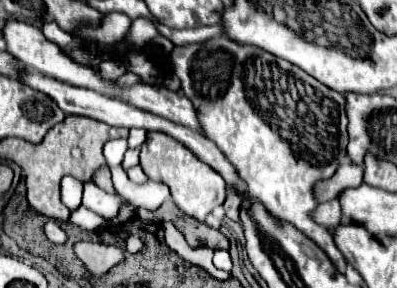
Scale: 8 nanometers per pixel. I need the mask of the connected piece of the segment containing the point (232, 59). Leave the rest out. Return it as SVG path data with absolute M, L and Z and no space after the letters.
M222 36L184 48L174 48L172 58L176 76L182 82L182 92L198 110L198 122L204 136L220 148L220 152L236 168L238 178L246 184L244 190L240 190L236 184L226 184L226 216L234 222L240 222L240 208L244 200L248 198L260 202L276 222L290 222L334 262L338 272L344 272L346 260L342 252L334 246L330 230L314 222L312 212L318 206L318 200L314 196L316 182L332 178L340 160L346 156L346 96L324 86L322 82L282 58L274 58L272 54L258 50L256 46L238 46L236 42L230 42Z

